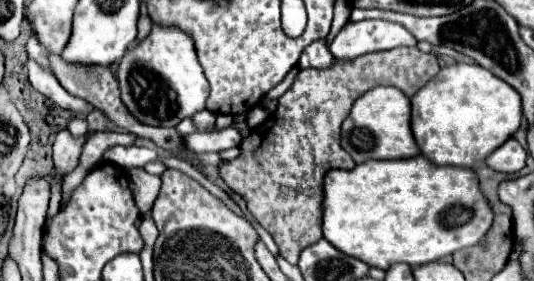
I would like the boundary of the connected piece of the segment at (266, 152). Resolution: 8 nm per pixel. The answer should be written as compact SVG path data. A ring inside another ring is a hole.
M400 46L384 52L370 52L366 56L358 56L356 60L332 60L328 68L304 68L292 88L280 96L276 112L266 118L260 126L252 128L248 138L240 142L240 156L234 160L220 162L220 178L228 184L228 188L240 194L250 210L250 214L258 220L258 224L270 232L274 242L278 244L280 256L290 264L298 262L300 252L318 242L322 238L322 178L330 168L352 168L354 160L340 146L340 124L348 116L354 100L370 88L376 86L396 86L408 98L418 92L428 80L432 80L440 72L440 64L436 56L418 50L416 46Z

